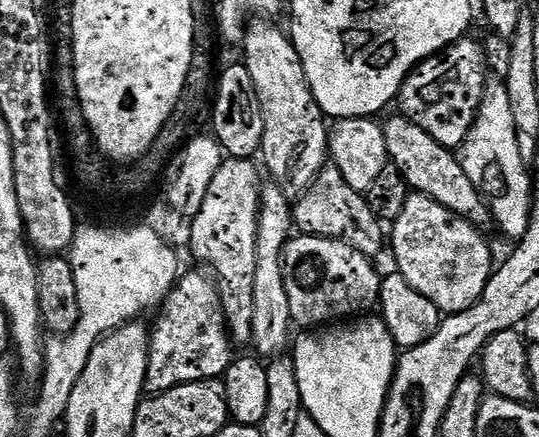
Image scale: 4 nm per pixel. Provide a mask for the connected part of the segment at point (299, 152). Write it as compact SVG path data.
M255 19L246 26L241 42L242 49L241 61L253 78L253 87L257 91L257 99L261 103L261 111L265 119L261 150L265 169L267 164L267 169L271 173L308 173L308 175L320 173L329 161L327 148L329 125L324 113L319 109L319 104L313 99L311 88L305 79L301 55L297 55L297 47L291 42L290 36L284 30L282 33L275 23L267 19Z

